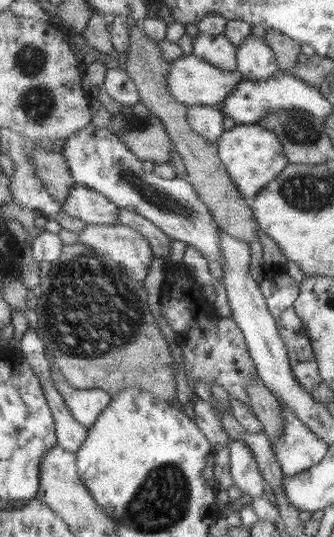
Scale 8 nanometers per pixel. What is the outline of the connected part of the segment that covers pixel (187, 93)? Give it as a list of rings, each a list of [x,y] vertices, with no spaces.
[[[193,53],[188,56],[182,56],[178,61],[170,64],[168,75],[169,87],[172,94],[189,107],[194,105],[208,105],[223,108],[223,104],[227,98],[235,92],[235,88],[239,86],[244,79],[243,74],[236,69],[235,71],[222,70],[219,67],[212,66],[202,58],[198,58]]]

